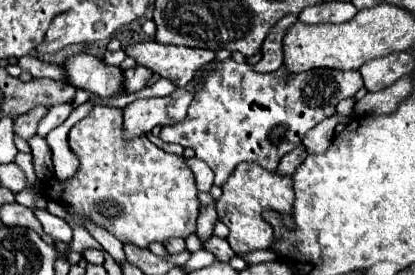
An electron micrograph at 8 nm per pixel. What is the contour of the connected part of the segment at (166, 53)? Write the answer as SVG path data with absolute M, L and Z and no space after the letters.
M142 42L126 48L138 64L150 68L162 78L168 78L176 86L186 86L198 68L214 60L212 50L186 48L186 46L164 46L158 42Z

